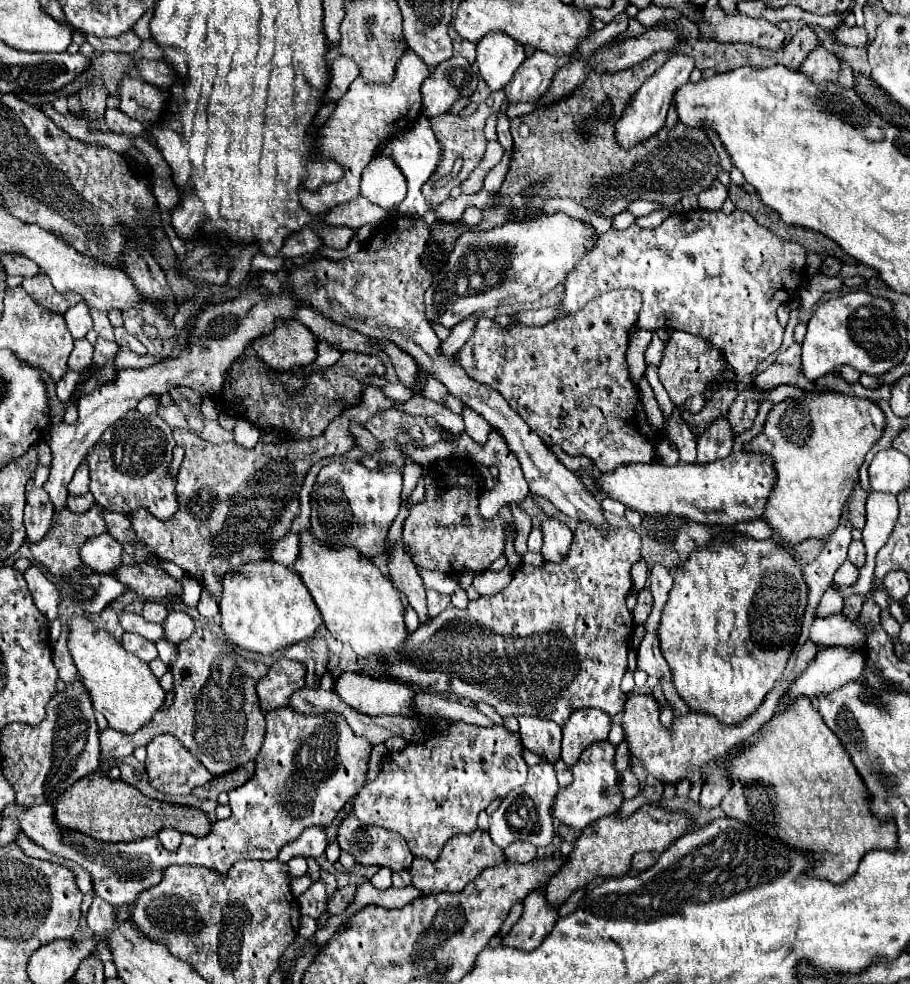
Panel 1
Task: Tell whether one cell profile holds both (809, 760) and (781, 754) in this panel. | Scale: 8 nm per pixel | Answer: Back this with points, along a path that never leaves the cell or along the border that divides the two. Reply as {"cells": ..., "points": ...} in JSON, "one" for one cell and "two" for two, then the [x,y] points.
{"cells":"one","points":[[793,761]]}

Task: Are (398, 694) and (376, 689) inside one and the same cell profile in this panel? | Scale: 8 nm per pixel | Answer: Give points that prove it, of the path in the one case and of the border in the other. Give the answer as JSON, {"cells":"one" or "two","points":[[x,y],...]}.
{"cells":"one","points":[[387,695]]}

